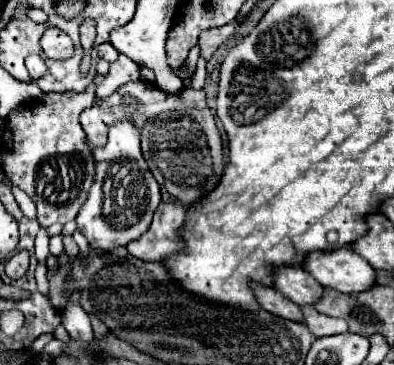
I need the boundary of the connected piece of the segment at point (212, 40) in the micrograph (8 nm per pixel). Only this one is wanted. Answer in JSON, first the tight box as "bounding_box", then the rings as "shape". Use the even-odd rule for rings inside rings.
{"bounding_box":[198,16,248,60],"shape":[[[240,16],[240,18],[234,18],[230,24],[224,24],[224,26],[220,26],[220,28],[210,28],[210,30],[202,32],[202,34],[200,34],[200,40],[198,40],[198,44],[200,44],[200,48],[202,48],[202,56],[204,56],[206,60],[210,60],[210,56],[212,56],[224,42],[228,42],[228,40],[232,38],[232,34],[236,32],[236,28],[238,28],[246,18],[248,18],[248,16]]]}

